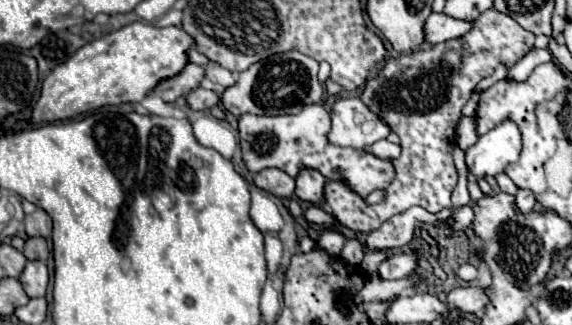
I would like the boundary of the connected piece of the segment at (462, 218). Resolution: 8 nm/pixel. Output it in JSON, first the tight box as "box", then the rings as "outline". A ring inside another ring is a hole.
{"box":[451,206,473,230],"outline":[[[461,206],[459,210],[455,210],[453,216],[451,216],[451,220],[453,220],[453,228],[457,228],[457,230],[469,228],[469,224],[473,222],[473,210],[471,210],[471,206]]]}

